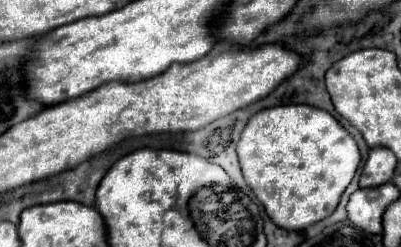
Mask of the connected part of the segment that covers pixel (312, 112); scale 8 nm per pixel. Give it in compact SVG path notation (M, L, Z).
M278 105L258 111L246 123L236 153L244 181L264 205L266 215L288 231L304 231L332 215L360 163L354 137L330 113L312 105Z

